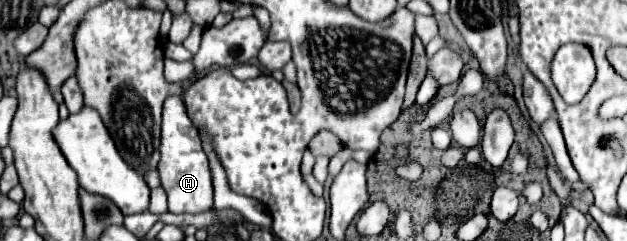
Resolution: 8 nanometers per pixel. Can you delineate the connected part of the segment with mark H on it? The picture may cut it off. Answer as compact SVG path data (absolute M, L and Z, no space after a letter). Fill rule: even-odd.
M170 96L164 102L164 112L162 112L162 144L160 144L160 164L158 164L158 174L162 188L168 194L168 210L174 214L198 214L206 212L214 204L214 186L212 186L212 174L208 166L208 158L202 150L200 142L200 132L194 130L184 102L180 96Z

